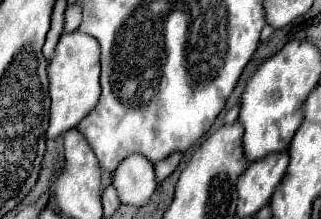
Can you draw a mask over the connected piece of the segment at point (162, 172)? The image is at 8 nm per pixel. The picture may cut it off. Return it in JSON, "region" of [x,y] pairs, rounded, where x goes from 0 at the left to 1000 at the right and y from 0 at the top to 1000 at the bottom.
{"region":[[[526,703],[526,721],[508,721],[508,731],[483,758],[483,804],[489,804],[489,822],[495,822],[495,831],[514,822],[514,813],[551,767],[558,731],[564,731],[564,703]]]}

